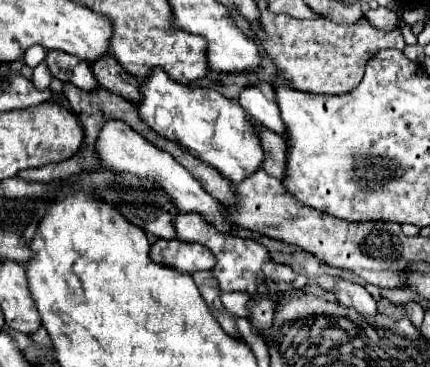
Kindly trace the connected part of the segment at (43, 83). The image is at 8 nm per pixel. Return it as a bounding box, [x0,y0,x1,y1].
[32,59,53,90]

